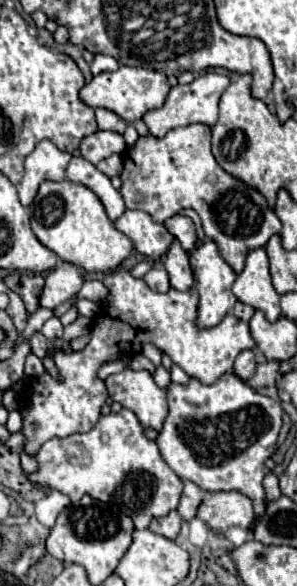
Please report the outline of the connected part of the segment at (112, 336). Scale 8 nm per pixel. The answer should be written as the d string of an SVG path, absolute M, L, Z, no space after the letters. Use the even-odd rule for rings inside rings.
M115 270L115 272L107 274L103 278L103 284L109 288L109 304L99 314L99 318L93 320L91 342L87 344L85 350L55 356L55 364L65 380L55 382L47 372L41 378L27 380L27 402L21 406L21 414L23 414L23 434L27 438L25 452L29 456L33 456L37 452L37 448L53 436L69 436L75 432L89 432L97 424L97 420L101 416L101 406L103 406L101 402L107 400L107 388L105 388L103 380L97 378L97 370L101 368L101 364L105 364L109 360L117 360L123 352L129 352L129 354L139 352L141 344L151 342L161 352L169 354L171 360L175 364L179 364L189 376L197 376L203 384L213 384L215 380L219 380L219 376L223 376L225 372L229 372L233 368L233 362L235 362L239 352L251 350L255 346L255 340L249 332L249 324L239 320L233 314L227 314L223 318L223 322L213 326L213 328L199 328L197 326L199 294L195 288L191 288L187 292L177 292L175 288L171 288L167 294L159 294L159 292L153 292L143 280L133 278L127 270Z

